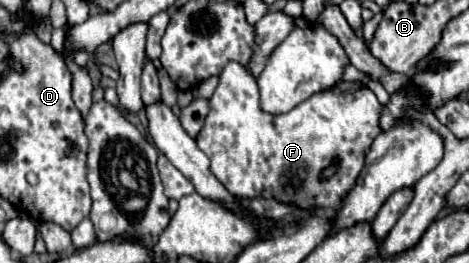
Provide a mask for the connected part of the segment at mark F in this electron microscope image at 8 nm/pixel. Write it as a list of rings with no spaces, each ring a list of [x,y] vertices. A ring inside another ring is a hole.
[[[230,61],[210,97],[210,113],[196,141],[210,157],[210,169],[216,179],[234,197],[276,197],[284,203],[298,203],[302,209],[338,209],[342,197],[354,187],[366,151],[380,133],[380,109],[382,105],[370,89],[340,81],[288,113],[270,115],[260,109],[256,79],[244,65]],[[336,155],[340,159],[338,173],[322,181],[320,171]]]

